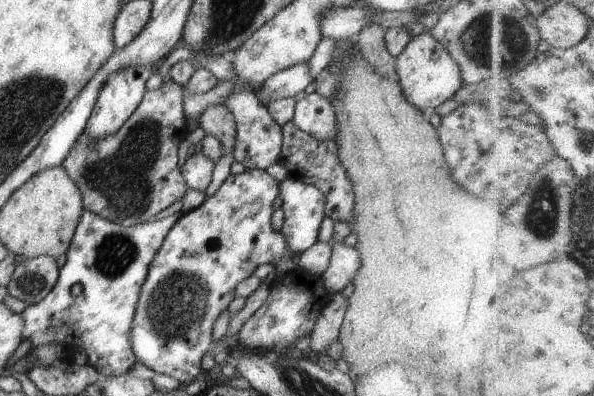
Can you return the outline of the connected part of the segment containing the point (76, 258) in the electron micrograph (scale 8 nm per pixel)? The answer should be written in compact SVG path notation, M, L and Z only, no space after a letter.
M184 209L161 220L123 227L83 210L78 217L72 238L65 252L65 263L59 268L56 284L37 303L22 310L23 340L34 346L58 342L66 351L70 348L86 352L88 363L98 370L100 377L115 377L128 372L137 361L129 343L129 330L139 295L152 256L165 239L166 232L181 217Z

